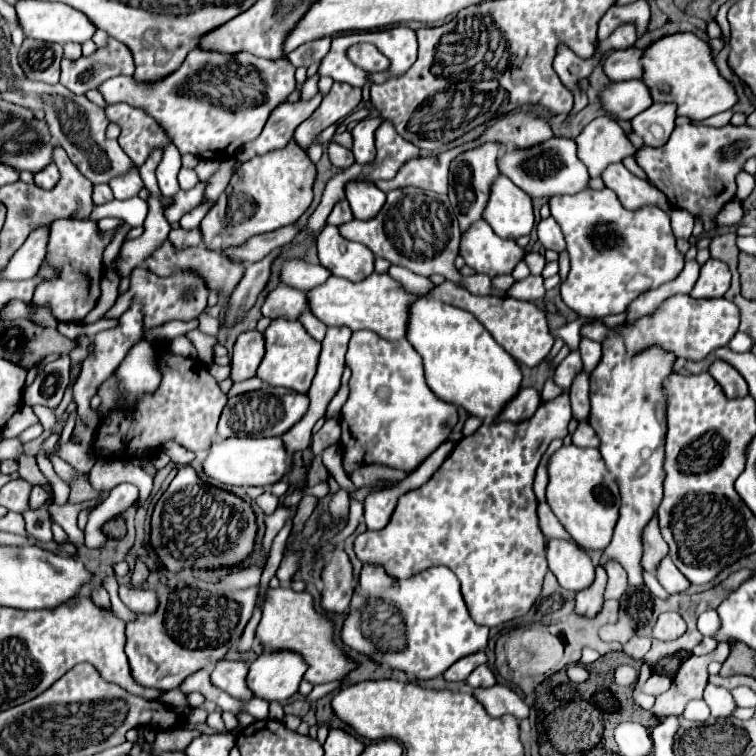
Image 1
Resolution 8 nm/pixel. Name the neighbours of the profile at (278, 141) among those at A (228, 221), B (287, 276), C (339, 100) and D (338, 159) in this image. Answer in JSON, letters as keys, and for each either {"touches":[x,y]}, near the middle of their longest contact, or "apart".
{"A":{"touches":[267,152]},"B":"apart","C":{"touches":[307,118]},"D":"apart"}

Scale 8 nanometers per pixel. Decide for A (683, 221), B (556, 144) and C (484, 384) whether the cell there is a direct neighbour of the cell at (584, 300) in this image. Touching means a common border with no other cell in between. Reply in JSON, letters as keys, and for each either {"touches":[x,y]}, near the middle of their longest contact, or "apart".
{"A":{"touches":[671,225]},"B":{"touches":[568,194]},"C":"apart"}

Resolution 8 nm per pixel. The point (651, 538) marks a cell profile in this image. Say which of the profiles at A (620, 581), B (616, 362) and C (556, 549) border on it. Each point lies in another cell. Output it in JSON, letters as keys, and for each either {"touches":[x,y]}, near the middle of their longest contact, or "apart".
{"A":"apart","B":{"touches":[641,541]},"C":"apart"}

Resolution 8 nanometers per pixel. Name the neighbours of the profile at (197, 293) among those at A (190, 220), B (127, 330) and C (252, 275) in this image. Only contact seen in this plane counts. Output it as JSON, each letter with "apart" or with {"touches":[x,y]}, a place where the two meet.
{"A":"apart","B":{"touches":[142,317]},"C":"apart"}

